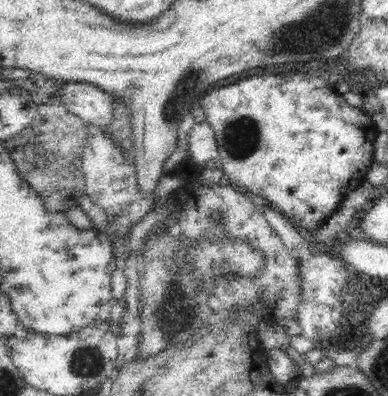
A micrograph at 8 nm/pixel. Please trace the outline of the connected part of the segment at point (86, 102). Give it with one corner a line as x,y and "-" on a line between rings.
64,82
61,89
65,108
83,122
105,128
114,119
114,95
83,82

